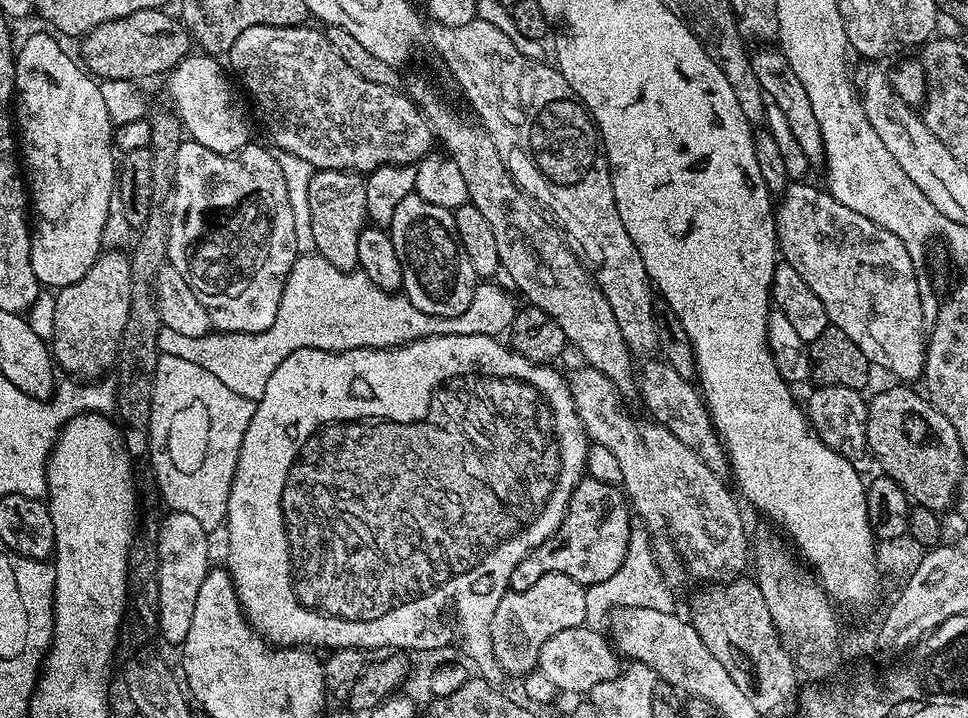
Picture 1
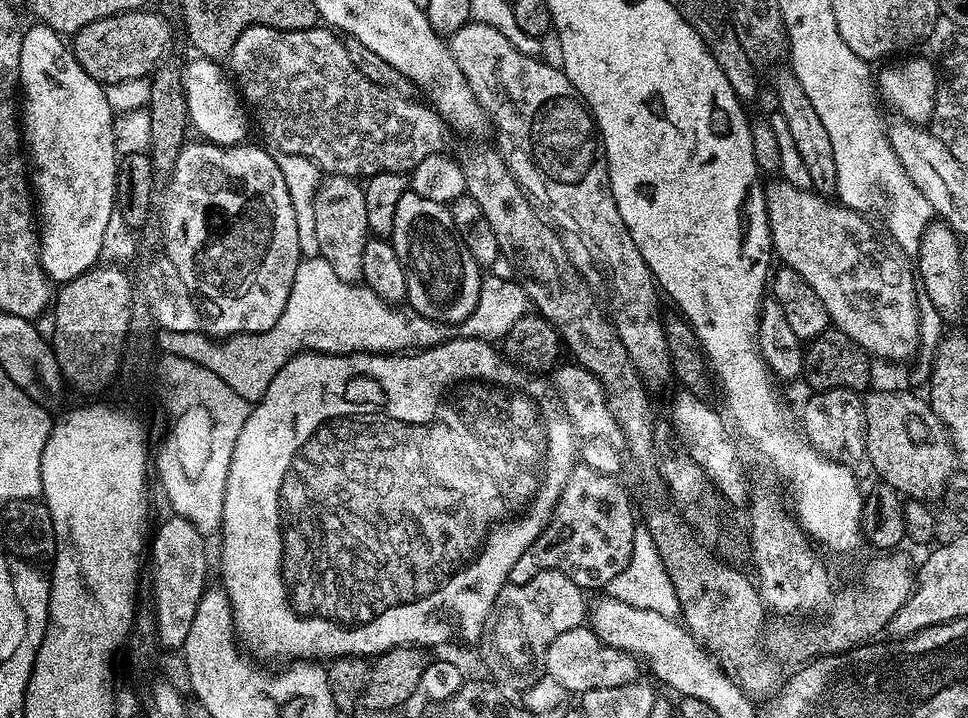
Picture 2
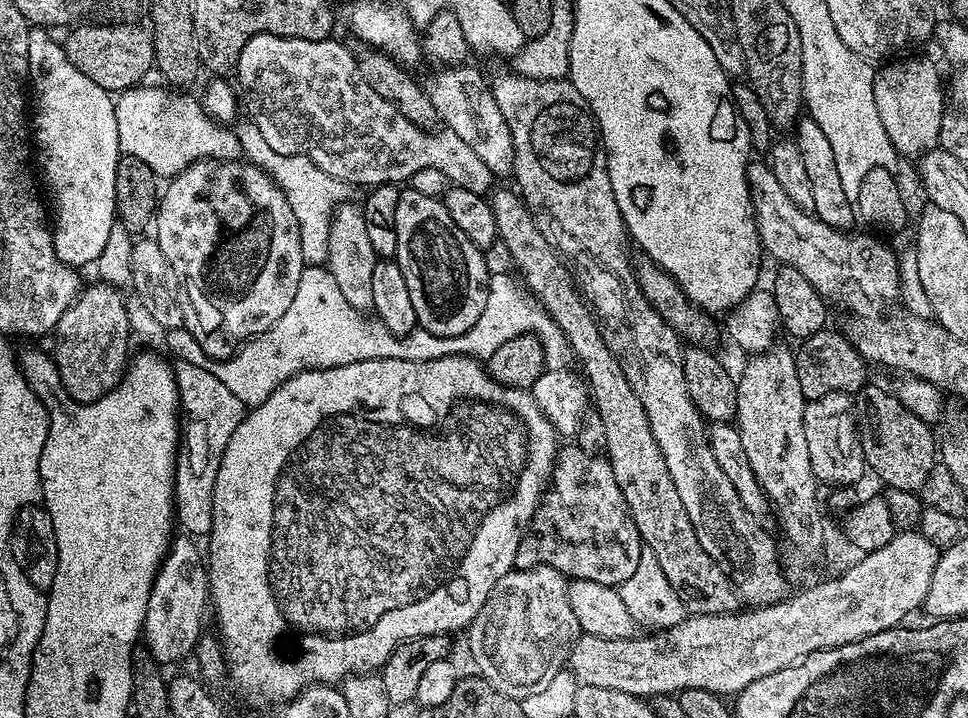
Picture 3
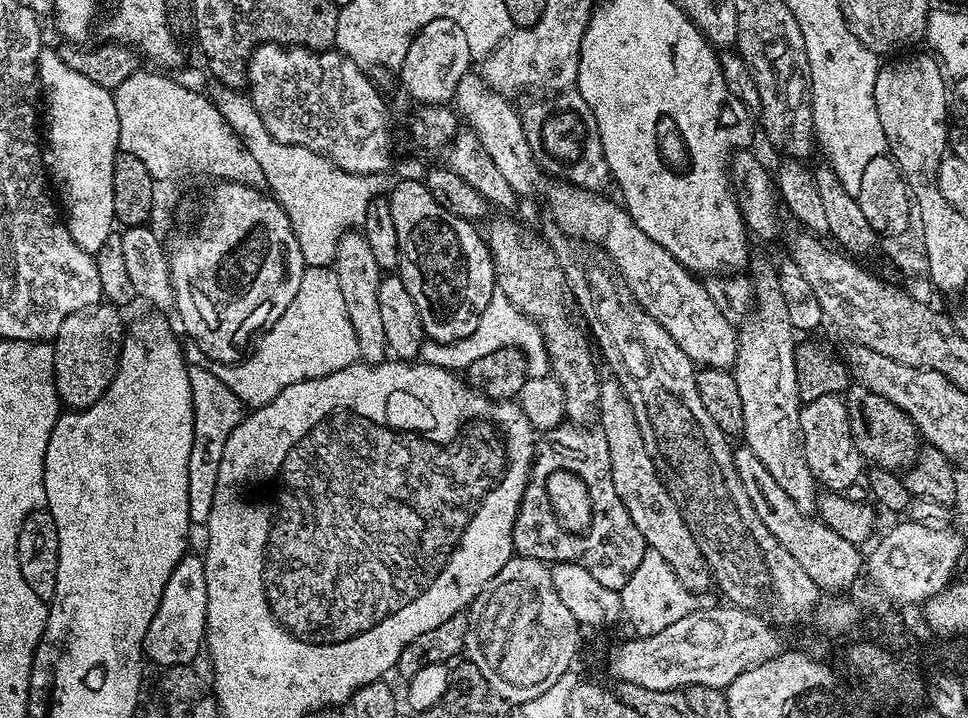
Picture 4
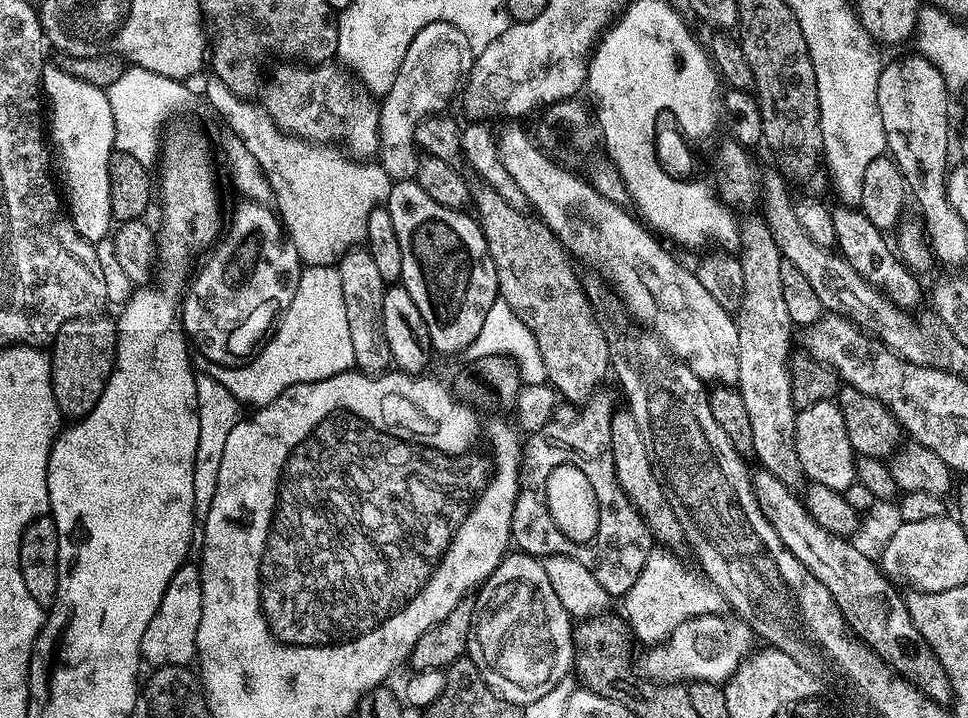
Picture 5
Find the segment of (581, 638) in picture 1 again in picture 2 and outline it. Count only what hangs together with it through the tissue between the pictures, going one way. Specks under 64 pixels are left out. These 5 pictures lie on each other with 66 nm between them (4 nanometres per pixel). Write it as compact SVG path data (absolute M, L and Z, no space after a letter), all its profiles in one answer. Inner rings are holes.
M580 625L574 630L560 634L548 647L545 656L547 675L555 678L569 693L583 694L586 690L610 689L613 686L633 684L636 676L637 657L631 652L616 647L608 647L587 625Z

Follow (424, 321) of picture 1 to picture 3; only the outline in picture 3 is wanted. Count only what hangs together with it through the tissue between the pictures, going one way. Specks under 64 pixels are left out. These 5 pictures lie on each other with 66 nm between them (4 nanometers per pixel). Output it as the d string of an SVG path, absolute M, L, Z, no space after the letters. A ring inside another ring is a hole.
M308 266L305 267L302 278L298 278L298 291L294 294L294 302L290 302L286 314L274 322L272 328L268 328L261 336L253 336L247 341L244 347L235 353L236 378L232 374L226 376L226 368L214 366L214 378L219 378L221 382L232 391L249 409L254 409L282 382L286 382L292 376L297 376L299 372L305 372L311 368L333 368L334 366L346 366L350 362L362 362L363 360L413 360L414 362L426 362L434 358L446 358L448 356L448 344L440 344L438 334L430 334L425 328L415 327L408 333L406 339L403 336L396 336L384 325L383 320L369 318L367 320L365 313L359 308L350 306L346 302L342 290L338 290L338 282L334 282L332 275L328 273L327 267Z

